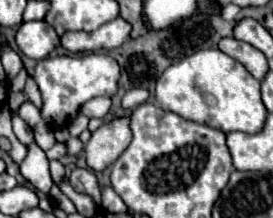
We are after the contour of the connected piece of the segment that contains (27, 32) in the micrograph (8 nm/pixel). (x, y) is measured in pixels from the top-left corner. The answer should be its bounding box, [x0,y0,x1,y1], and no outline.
[16,20,60,60]

